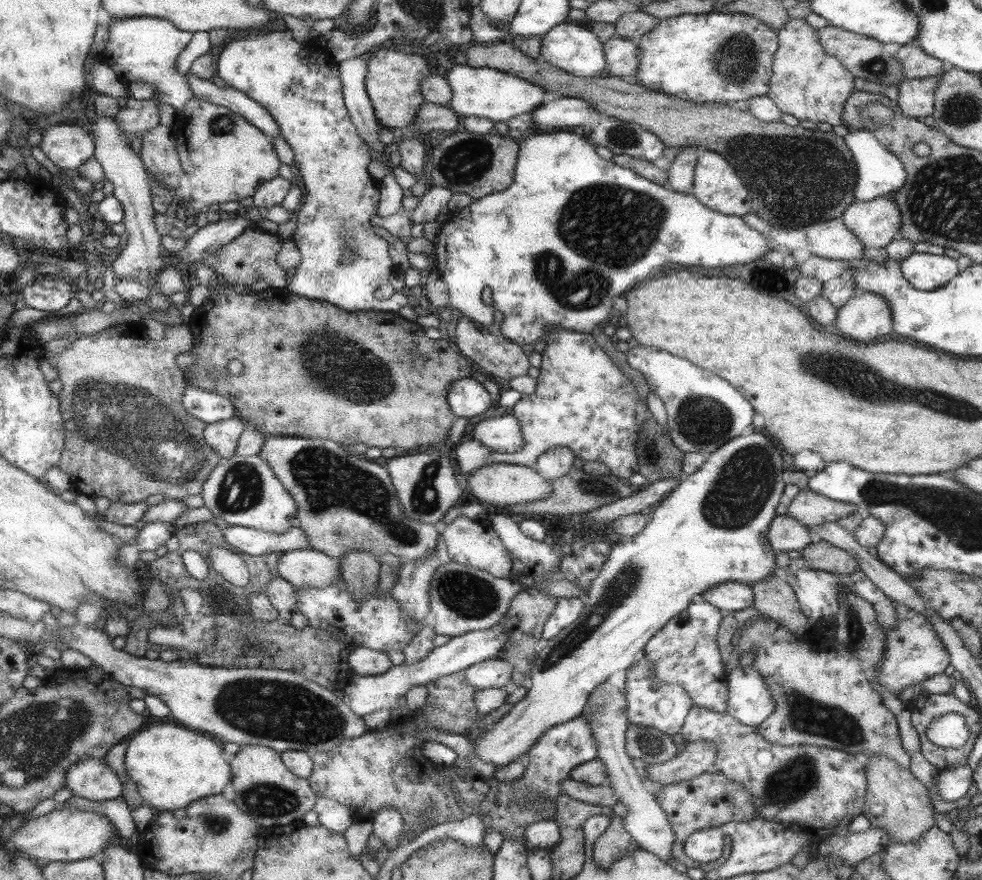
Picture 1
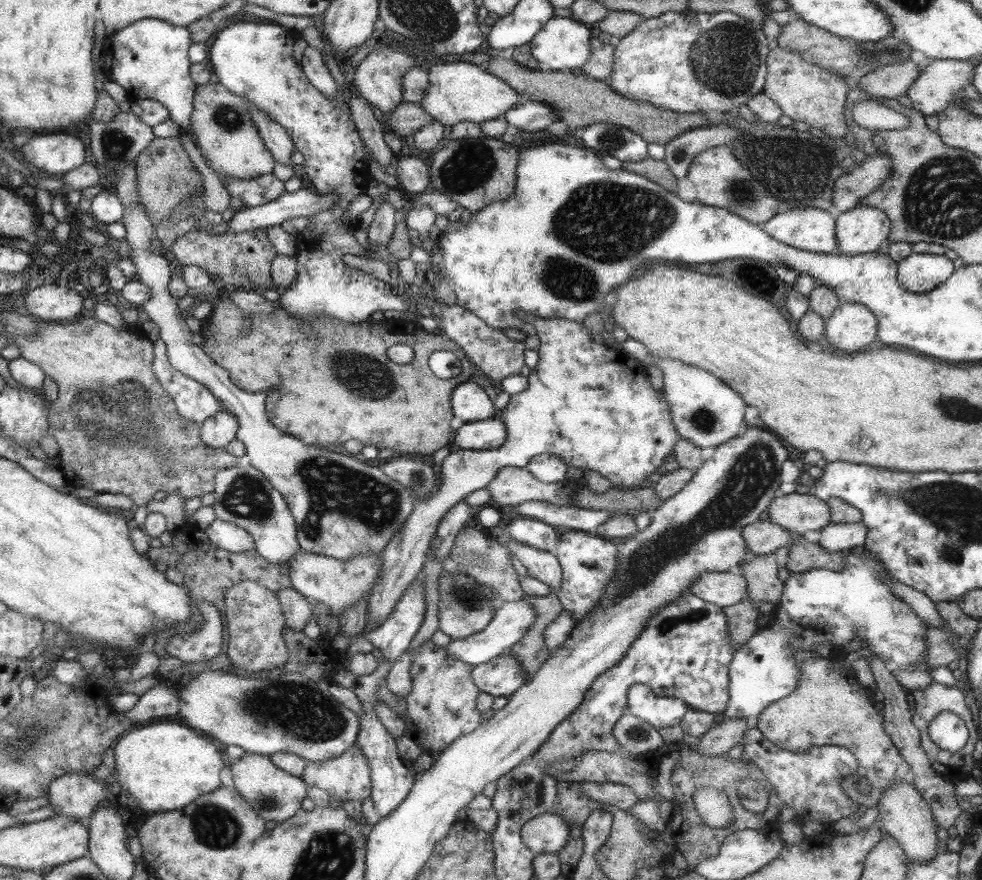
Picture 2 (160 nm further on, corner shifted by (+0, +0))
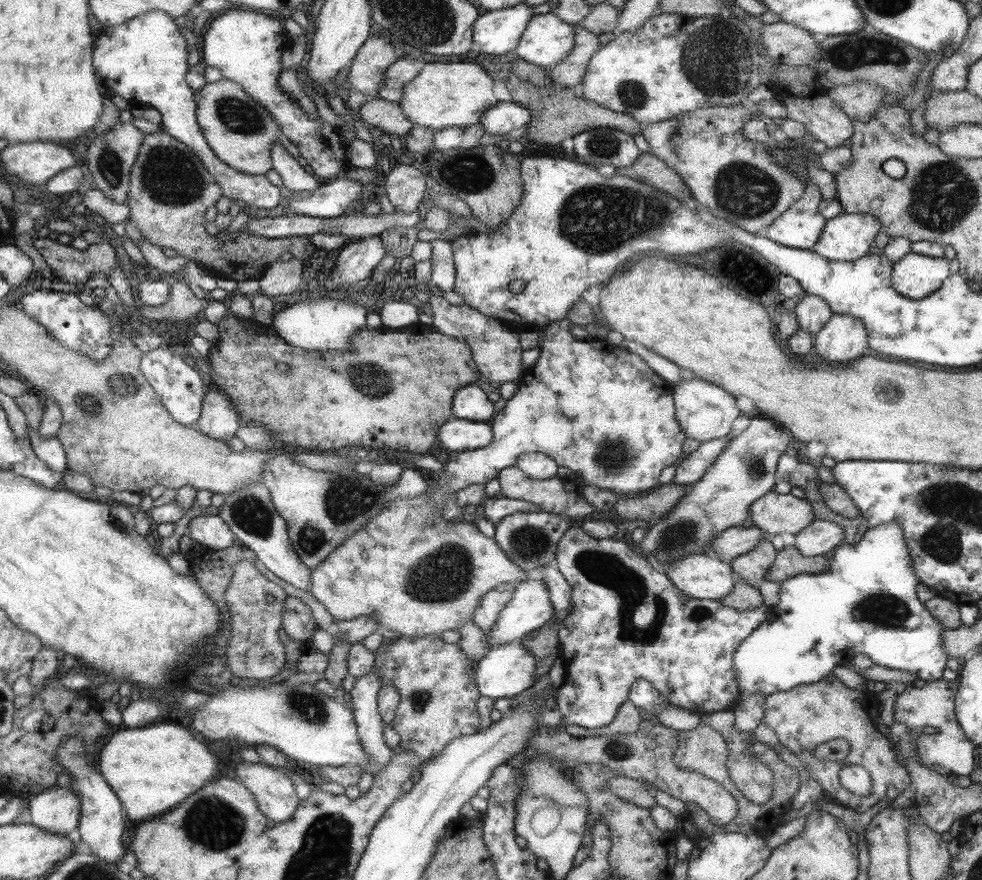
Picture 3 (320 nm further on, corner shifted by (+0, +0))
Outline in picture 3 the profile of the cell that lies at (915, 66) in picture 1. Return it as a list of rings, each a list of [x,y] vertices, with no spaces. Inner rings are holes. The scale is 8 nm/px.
[[[856,82],[851,86],[824,85],[826,95],[843,110],[843,114],[851,121],[863,124],[873,119],[880,106],[884,92],[866,82]]]

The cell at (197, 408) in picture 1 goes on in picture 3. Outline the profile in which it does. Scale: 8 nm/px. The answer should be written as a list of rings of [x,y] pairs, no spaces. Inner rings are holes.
[[[170,346],[147,351],[142,358],[142,371],[150,385],[159,393],[172,418],[187,428],[196,428],[210,384],[202,372],[183,357],[176,355]]]

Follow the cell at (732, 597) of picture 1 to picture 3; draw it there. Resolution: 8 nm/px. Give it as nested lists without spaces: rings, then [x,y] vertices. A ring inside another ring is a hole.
[[[705,553],[690,554],[668,562],[664,572],[686,596],[699,600],[721,601],[734,586],[729,565]]]

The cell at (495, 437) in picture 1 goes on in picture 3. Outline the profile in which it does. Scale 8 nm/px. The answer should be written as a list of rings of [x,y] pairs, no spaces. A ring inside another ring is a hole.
[[[453,417],[438,428],[438,448],[463,452],[485,447],[493,439],[489,422],[475,422]]]

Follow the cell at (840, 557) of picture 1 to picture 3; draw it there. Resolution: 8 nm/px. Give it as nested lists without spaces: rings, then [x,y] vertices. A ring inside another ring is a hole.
[[[785,546],[776,551],[775,560],[768,566],[764,579],[782,583],[796,574],[824,573],[829,560],[823,555],[805,557],[795,547]]]

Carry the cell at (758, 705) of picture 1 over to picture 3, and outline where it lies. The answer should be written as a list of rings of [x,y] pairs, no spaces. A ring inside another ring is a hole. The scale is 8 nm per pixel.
[[[887,522],[887,524],[879,524],[879,526],[875,526],[875,528],[870,527],[863,534],[863,538],[861,538],[861,540],[859,540],[859,542],[857,542],[856,544],[849,545],[846,543],[842,543],[838,548],[835,547],[832,550],[831,559],[828,562],[828,570],[825,571],[824,573],[796,574],[795,576],[792,576],[791,578],[785,579],[779,585],[779,594],[778,594],[779,600],[775,608],[770,609],[769,618],[767,618],[765,622],[761,623],[759,627],[755,628],[755,630],[751,632],[751,634],[747,636],[745,640],[742,640],[742,643],[738,646],[736,654],[734,655],[736,684],[739,684],[739,694],[737,694],[736,706],[742,698],[749,696],[751,693],[754,693],[754,692],[761,693],[765,698],[765,696],[767,695],[792,693],[793,691],[796,691],[797,689],[802,689],[803,687],[808,686],[809,684],[819,682],[825,676],[831,674],[834,670],[834,667],[845,666],[845,664],[849,663],[852,657],[855,656],[856,654],[864,654],[867,658],[869,658],[869,660],[871,660],[873,665],[879,665],[885,668],[889,668],[891,670],[903,670],[905,672],[910,672],[911,674],[914,674],[917,679],[921,679],[924,681],[934,681],[941,678],[941,672],[945,668],[946,660],[948,659],[948,654],[946,652],[946,648],[944,647],[944,642],[942,640],[944,628],[942,627],[942,625],[938,623],[937,620],[935,620],[934,617],[930,615],[929,610],[926,609],[926,606],[923,604],[923,602],[918,600],[918,596],[917,596],[918,583],[919,583],[918,576],[916,575],[916,572],[914,571],[914,568],[912,567],[912,560],[910,559],[910,552],[908,551],[906,540],[903,540],[902,528],[899,528],[899,524],[893,524],[893,522]]]

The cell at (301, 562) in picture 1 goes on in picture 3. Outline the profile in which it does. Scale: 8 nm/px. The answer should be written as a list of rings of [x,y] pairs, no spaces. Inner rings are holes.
[[[426,490],[409,500],[393,500],[361,530],[335,547],[318,571],[311,573],[309,594],[335,621],[372,616],[378,624],[377,632],[390,630],[399,637],[419,638],[458,630],[474,618],[479,599],[489,590],[503,583],[520,583],[531,576],[515,566],[492,538],[483,536],[467,517],[461,522],[443,520],[431,504],[431,491]]]

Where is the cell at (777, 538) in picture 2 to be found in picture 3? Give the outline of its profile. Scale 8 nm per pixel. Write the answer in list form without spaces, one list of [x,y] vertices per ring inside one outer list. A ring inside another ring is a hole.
[[[741,525],[731,526],[717,534],[707,549],[721,558],[735,558],[759,544],[761,538],[767,538],[755,527],[743,528]]]

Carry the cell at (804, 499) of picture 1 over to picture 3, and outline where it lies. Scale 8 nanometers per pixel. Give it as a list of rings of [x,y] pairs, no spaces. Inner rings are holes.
[[[767,492],[767,495],[761,496],[751,504],[750,512],[748,516],[749,520],[753,522],[753,527],[759,529],[767,538],[782,533],[797,535],[815,519],[814,510],[805,499],[794,498],[791,494],[776,494],[775,492]]]

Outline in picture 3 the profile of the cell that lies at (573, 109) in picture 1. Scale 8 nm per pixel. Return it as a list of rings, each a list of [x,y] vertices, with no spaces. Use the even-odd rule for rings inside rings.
[[[516,100],[497,101],[485,114],[482,114],[478,124],[485,134],[507,136],[509,130],[529,125],[531,113],[527,107],[516,103]]]

